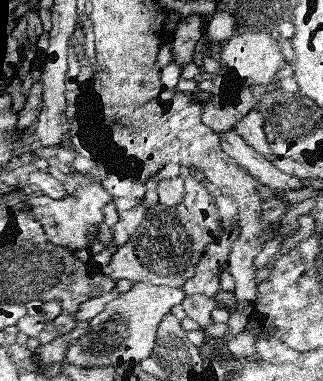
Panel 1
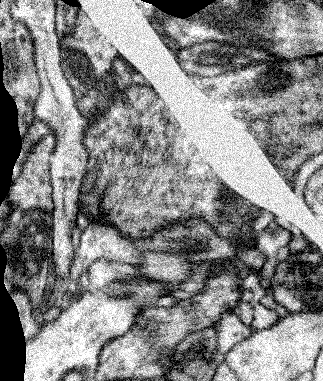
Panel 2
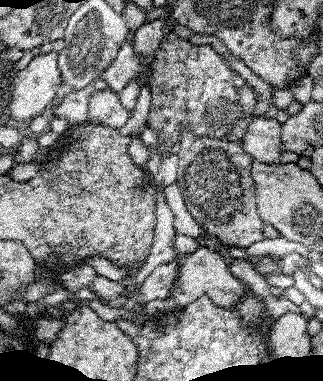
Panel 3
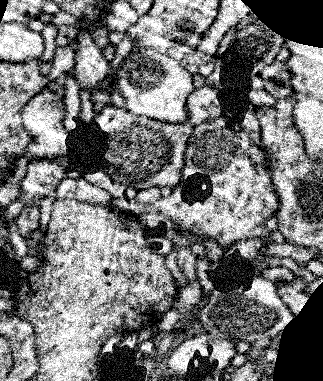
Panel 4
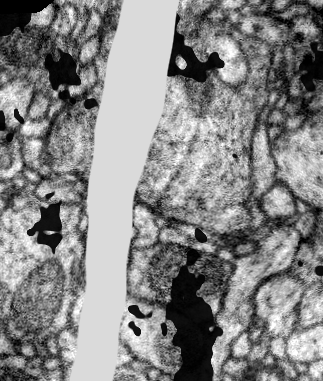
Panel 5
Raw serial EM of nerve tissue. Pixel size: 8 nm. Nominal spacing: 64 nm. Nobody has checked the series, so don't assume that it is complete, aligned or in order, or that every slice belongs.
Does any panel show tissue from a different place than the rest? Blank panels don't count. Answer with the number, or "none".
2

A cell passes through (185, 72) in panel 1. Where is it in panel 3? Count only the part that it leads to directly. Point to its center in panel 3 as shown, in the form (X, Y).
(28, 147)

